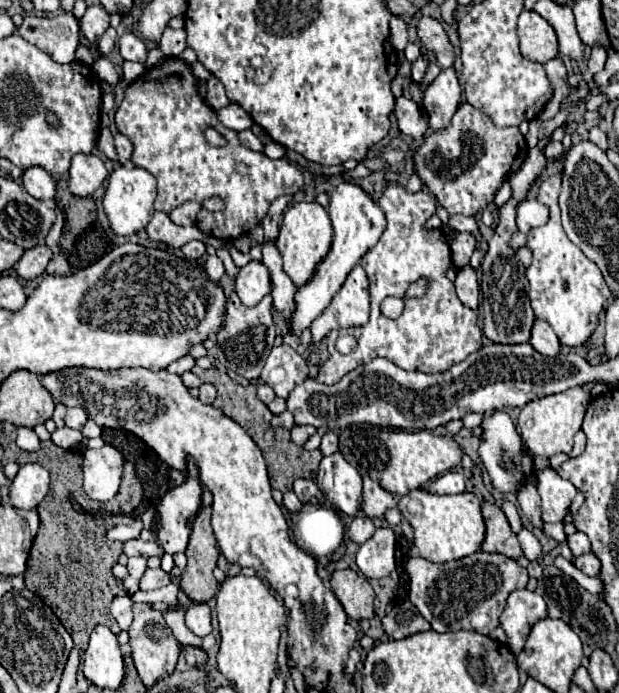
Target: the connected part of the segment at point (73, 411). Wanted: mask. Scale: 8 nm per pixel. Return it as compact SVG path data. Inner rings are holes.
M75 406L75 408L67 408L67 416L65 416L65 424L69 428L77 428L77 430L83 430L85 422L87 422L87 412L81 408L81 406Z

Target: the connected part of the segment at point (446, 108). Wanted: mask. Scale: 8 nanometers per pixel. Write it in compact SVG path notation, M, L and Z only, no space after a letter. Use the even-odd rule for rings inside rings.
M455 68L443 70L423 92L423 108L429 116L429 128L445 128L461 102L461 84Z

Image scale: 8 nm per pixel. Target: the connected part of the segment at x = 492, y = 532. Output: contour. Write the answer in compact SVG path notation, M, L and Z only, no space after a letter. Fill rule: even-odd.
M491 502L481 504L483 520L485 520L485 540L481 544L483 552L499 552L509 558L523 556L517 536L511 532L509 522L501 508Z

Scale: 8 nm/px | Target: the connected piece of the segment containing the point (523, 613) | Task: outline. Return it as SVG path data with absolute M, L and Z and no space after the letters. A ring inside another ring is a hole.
M523 588L507 596L505 608L499 616L499 626L505 630L507 644L515 656L523 650L531 626L545 616L547 616L547 606L537 592L529 592Z

